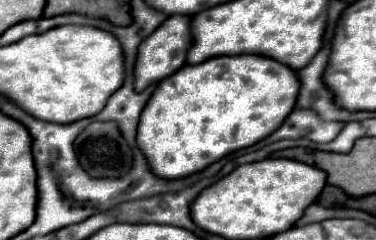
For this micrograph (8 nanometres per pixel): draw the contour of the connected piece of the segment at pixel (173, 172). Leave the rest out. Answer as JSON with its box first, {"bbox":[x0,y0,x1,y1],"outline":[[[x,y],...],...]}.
{"bbox":[138,58,300,178],"outline":[[[210,58],[202,66],[182,66],[176,74],[158,84],[158,90],[142,110],[138,124],[138,146],[148,158],[154,174],[160,178],[184,178],[204,170],[224,154],[256,144],[282,126],[296,108],[300,76],[272,58]]]}

